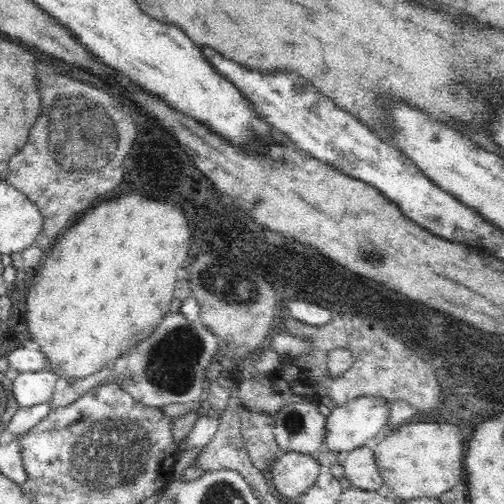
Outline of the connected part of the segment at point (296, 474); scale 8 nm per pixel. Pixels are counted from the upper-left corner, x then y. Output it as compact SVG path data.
M296 451L276 458L270 467L274 491L291 502L316 482L323 469L311 455Z

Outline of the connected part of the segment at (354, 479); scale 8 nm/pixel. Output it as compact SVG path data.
M366 444L343 455L341 463L345 470L344 477L350 480L352 487L376 492L385 485L378 465L376 465L371 444Z

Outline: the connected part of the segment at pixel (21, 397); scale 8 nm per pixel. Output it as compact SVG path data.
M50 369L20 373L13 380L13 397L18 408L28 408L53 398L57 374Z

